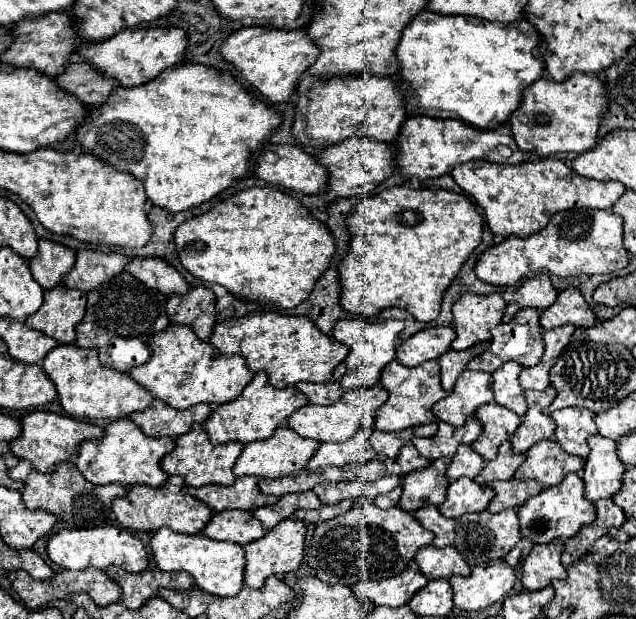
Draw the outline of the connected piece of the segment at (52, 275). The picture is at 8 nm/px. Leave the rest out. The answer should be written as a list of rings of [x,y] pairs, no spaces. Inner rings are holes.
[[[39,239],[37,255],[27,259],[27,265],[35,281],[43,289],[53,289],[61,285],[63,275],[71,271],[73,263],[75,263],[75,251],[49,239]]]

